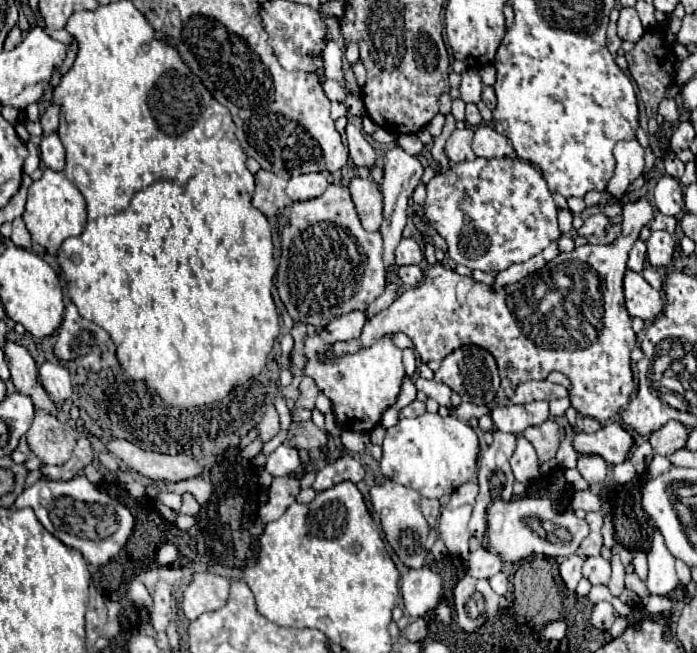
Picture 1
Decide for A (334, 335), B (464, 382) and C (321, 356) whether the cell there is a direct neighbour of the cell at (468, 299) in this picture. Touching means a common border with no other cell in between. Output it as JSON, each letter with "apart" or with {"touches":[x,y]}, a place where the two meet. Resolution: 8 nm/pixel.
{"A":{"touches":[363,327]},"B":{"touches":[489,352]},"C":{"touches":[375,341]}}

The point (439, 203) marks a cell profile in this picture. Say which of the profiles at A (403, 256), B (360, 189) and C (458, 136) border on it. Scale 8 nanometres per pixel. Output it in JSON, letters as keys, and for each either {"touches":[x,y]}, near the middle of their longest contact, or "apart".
{"A":"apart","B":"apart","C":{"touches":[463,161]}}

